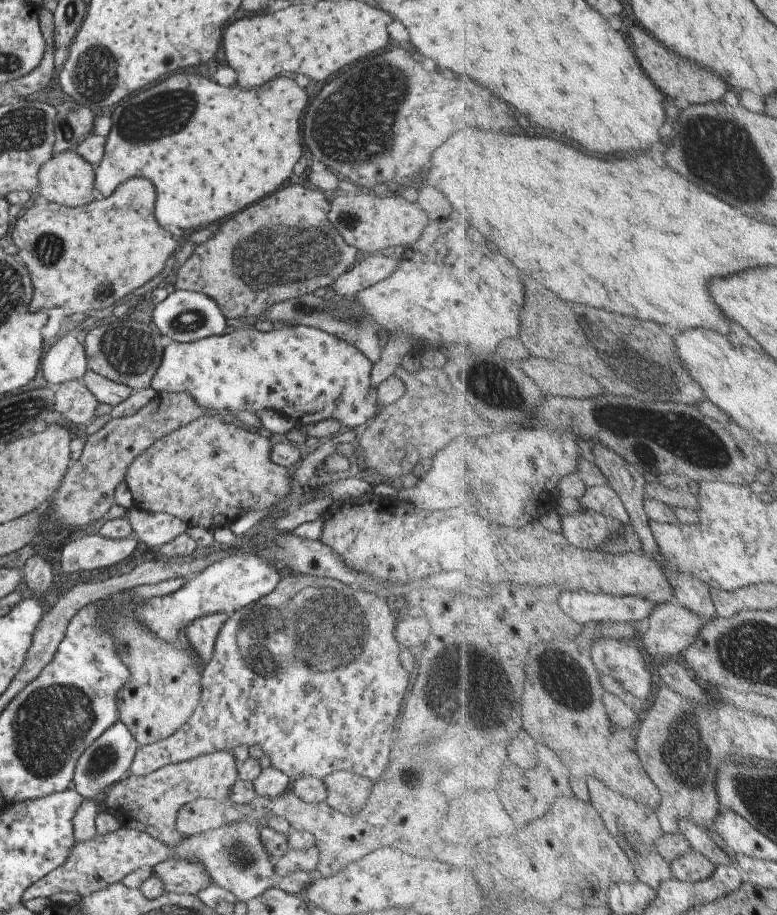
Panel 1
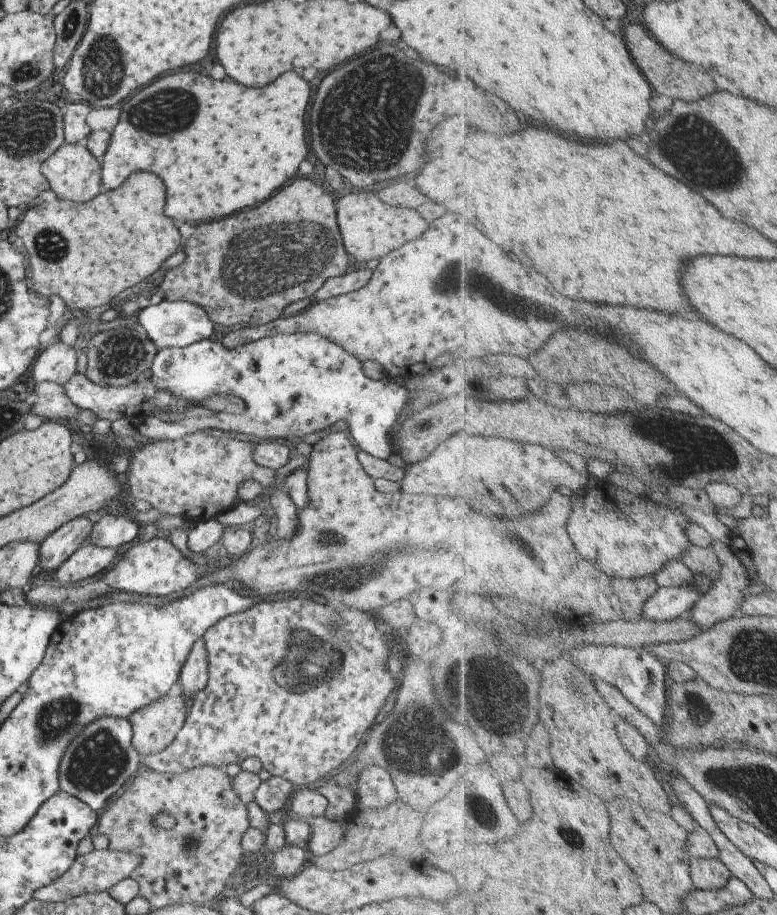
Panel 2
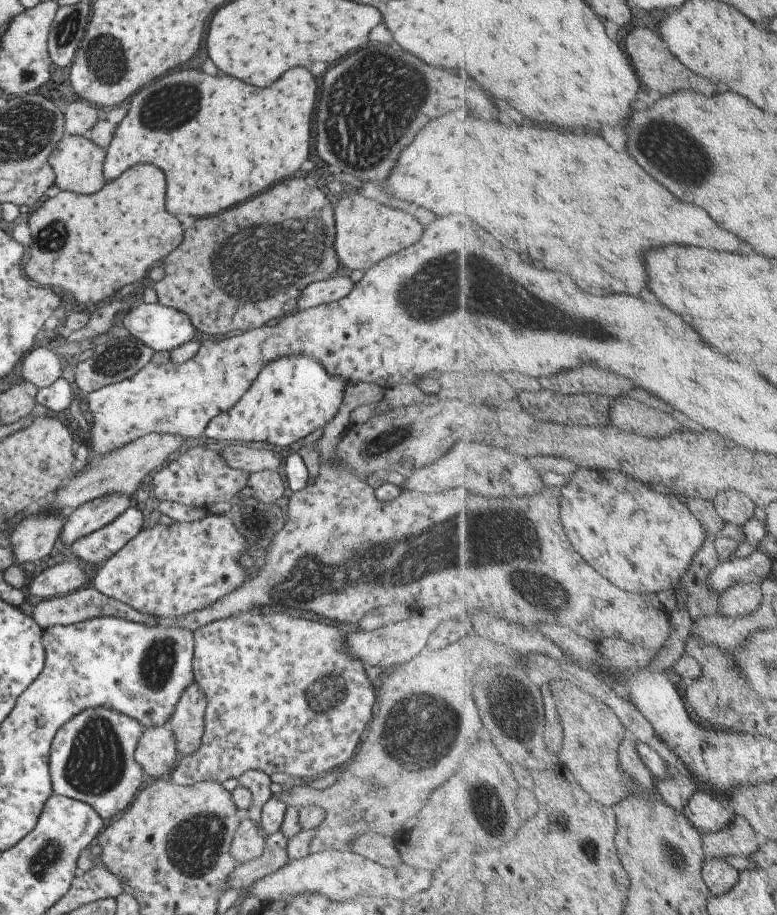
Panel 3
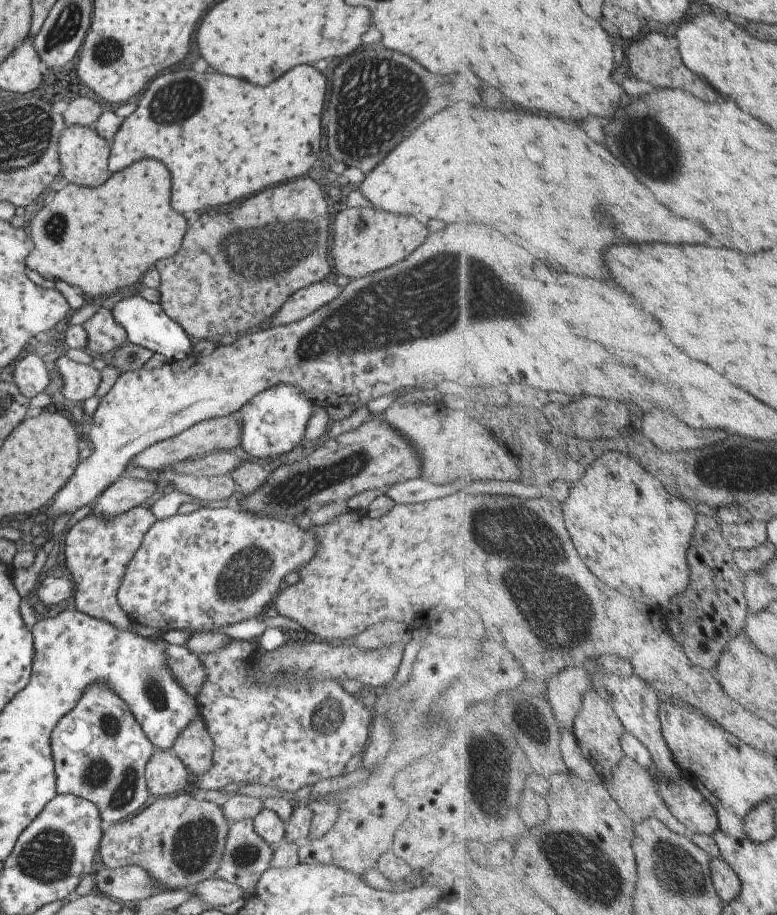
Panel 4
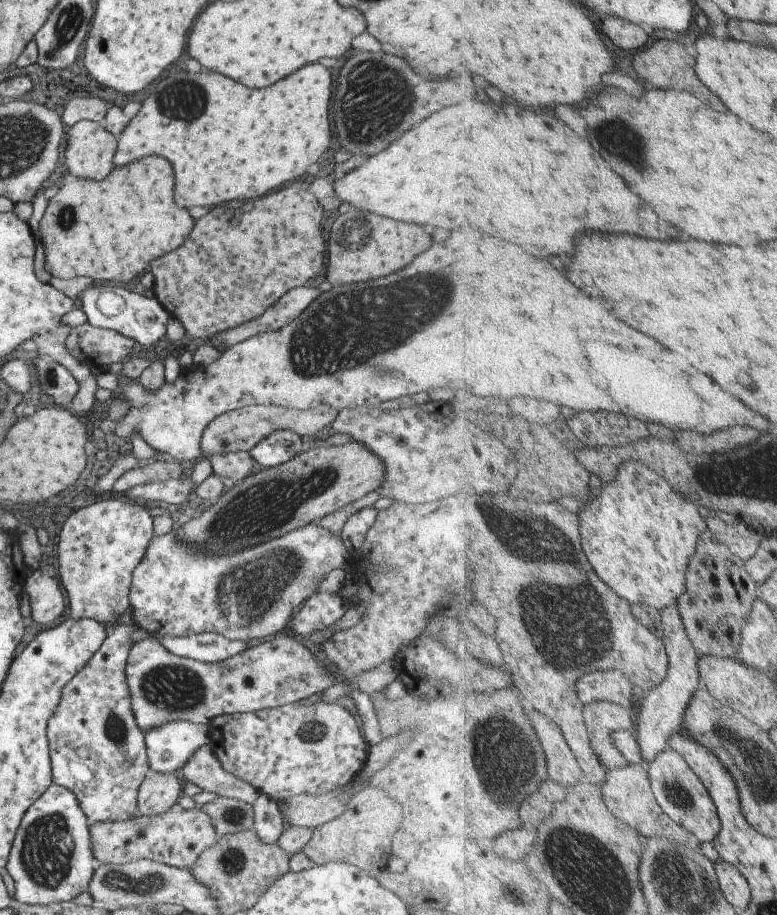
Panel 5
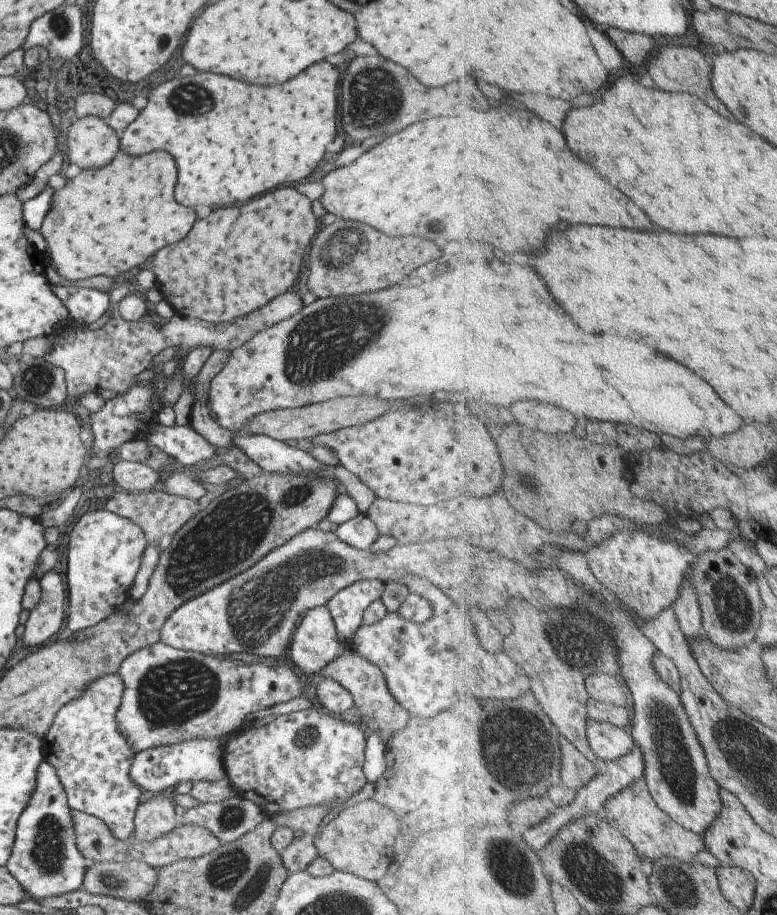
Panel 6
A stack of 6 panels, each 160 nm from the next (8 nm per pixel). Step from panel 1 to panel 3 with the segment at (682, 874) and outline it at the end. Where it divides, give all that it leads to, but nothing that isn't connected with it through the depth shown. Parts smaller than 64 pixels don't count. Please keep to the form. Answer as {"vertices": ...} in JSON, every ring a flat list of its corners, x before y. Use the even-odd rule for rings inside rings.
{"vertices":[[711,857,704,864,703,872,713,896,728,893,740,881,740,872,723,857]]}

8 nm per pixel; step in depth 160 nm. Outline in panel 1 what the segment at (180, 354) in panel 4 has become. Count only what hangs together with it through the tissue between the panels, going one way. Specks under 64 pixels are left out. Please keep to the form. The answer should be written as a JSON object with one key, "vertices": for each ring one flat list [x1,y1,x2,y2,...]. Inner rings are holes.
{"vertices":[[173,290,165,299,154,304,150,317,158,333,166,341,190,343,210,336,222,335,225,330,225,319,219,307,204,294,195,291]]}

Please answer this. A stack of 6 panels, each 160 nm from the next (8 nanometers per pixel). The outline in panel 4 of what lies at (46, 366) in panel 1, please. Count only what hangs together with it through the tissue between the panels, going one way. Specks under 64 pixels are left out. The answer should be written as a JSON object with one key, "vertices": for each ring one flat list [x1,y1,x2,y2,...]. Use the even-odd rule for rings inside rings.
{"vertices":[[34,352,17,360,13,366,12,379,18,391,28,399,42,393,49,382,41,357]]}

